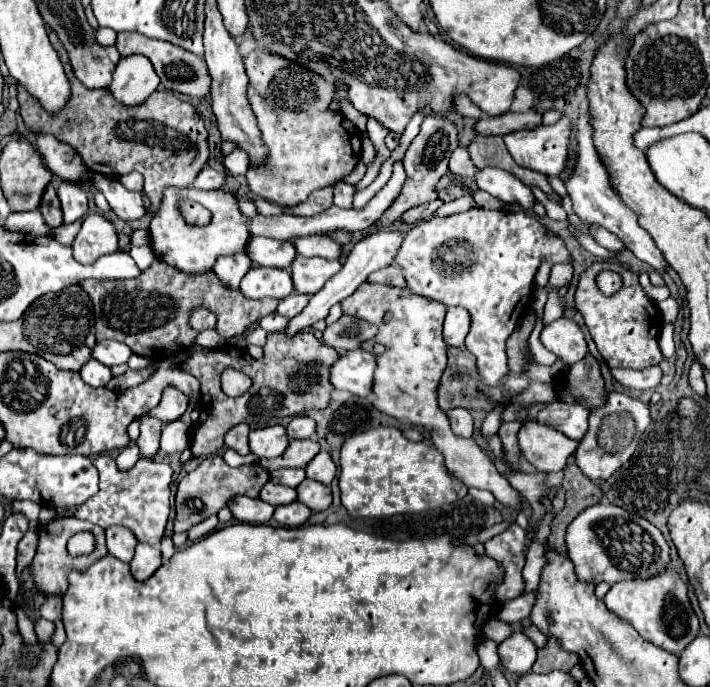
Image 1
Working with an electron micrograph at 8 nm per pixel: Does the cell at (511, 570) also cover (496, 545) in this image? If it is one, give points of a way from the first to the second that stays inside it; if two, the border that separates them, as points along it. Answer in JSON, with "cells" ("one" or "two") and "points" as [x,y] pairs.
{"cells":"one","points":[[507,557]]}

